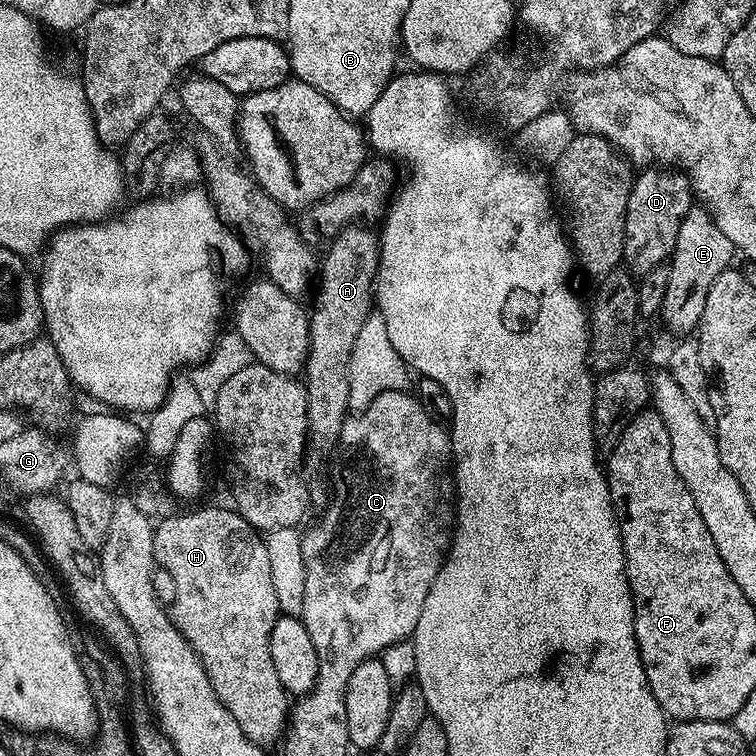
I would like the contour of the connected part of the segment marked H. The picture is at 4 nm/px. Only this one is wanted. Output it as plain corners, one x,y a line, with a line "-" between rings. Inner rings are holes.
200,508
197,512
178,517
176,524
160,528
155,533
155,547
176,587
176,627
200,655
218,698
234,714
234,718
238,718
244,733
255,744
269,746
283,737
290,719
290,696
285,692
278,670
274,670
274,662
270,658
270,634
277,618
282,615
279,592
274,588
265,537
239,511
229,508

